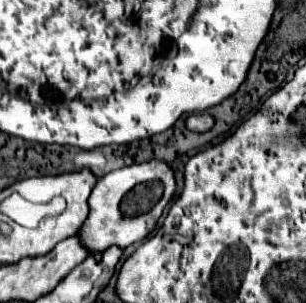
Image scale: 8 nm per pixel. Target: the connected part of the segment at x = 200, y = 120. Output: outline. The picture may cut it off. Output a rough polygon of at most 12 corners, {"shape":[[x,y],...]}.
{"shape":[[206,113],[186,117],[186,129],[204,133],[214,119]]}

